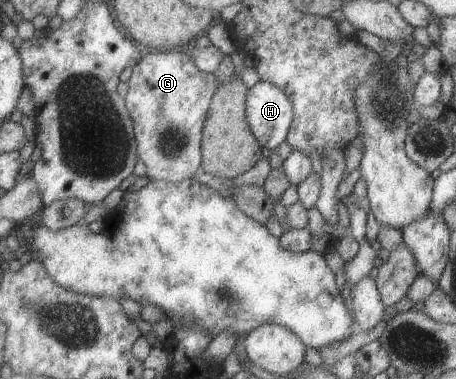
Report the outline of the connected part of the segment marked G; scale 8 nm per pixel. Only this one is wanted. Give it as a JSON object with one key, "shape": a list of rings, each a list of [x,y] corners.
{"shape":[[[185,49],[166,51],[150,51],[139,60],[132,70],[129,90],[125,96],[136,128],[138,153],[146,165],[146,176],[153,180],[166,180],[180,183],[193,179],[202,171],[204,126],[208,119],[209,108],[219,88],[219,80],[215,73],[207,73],[197,68],[192,55]]]}

